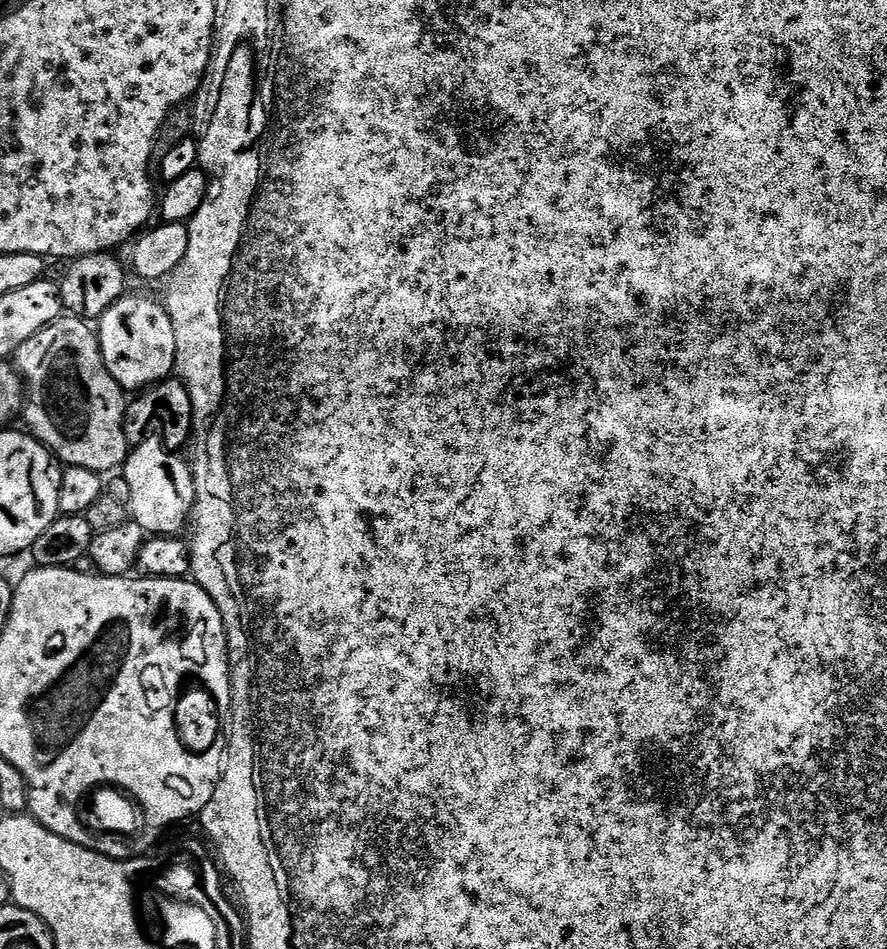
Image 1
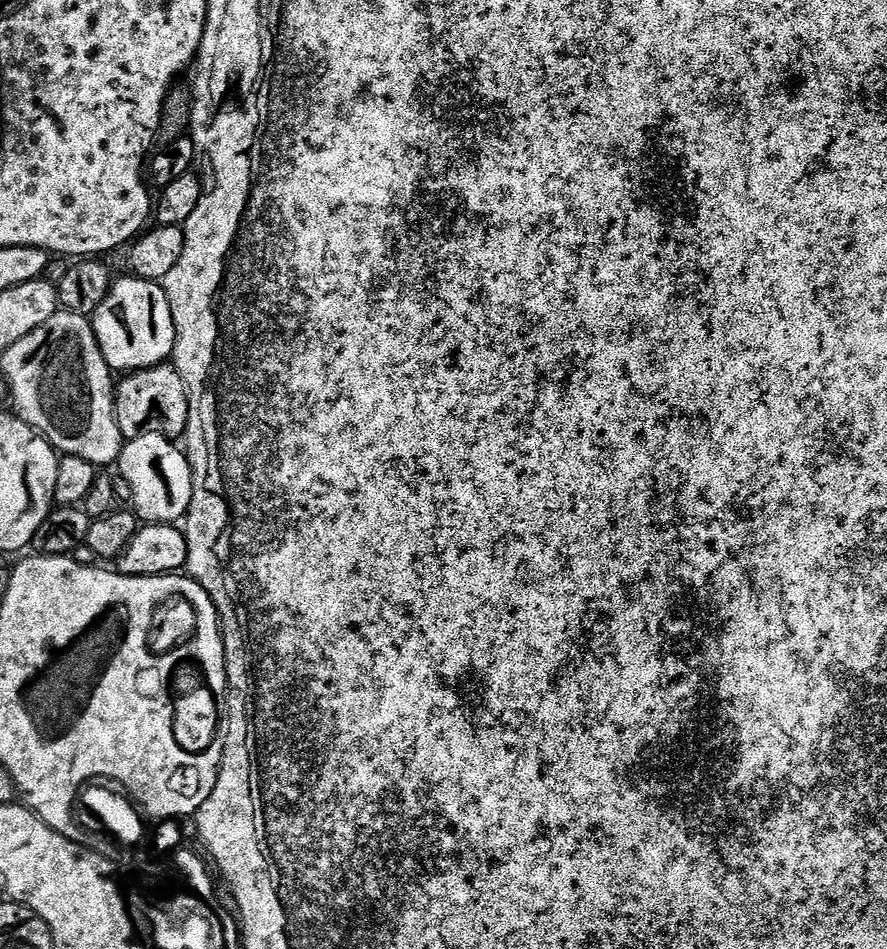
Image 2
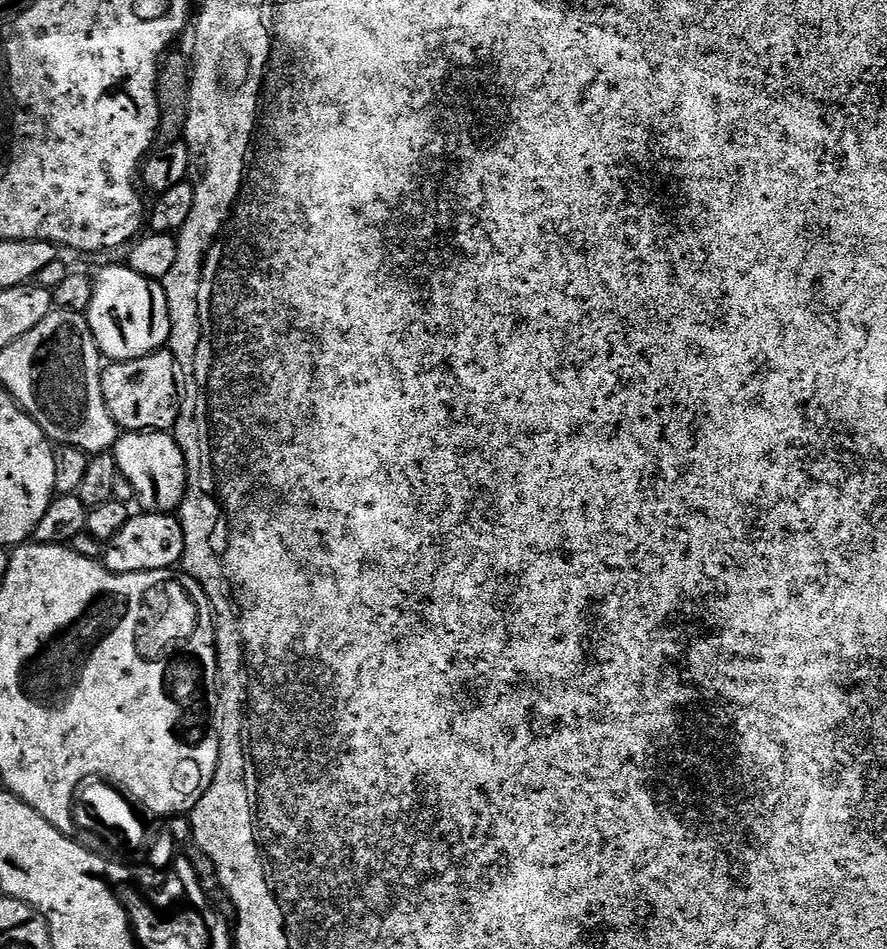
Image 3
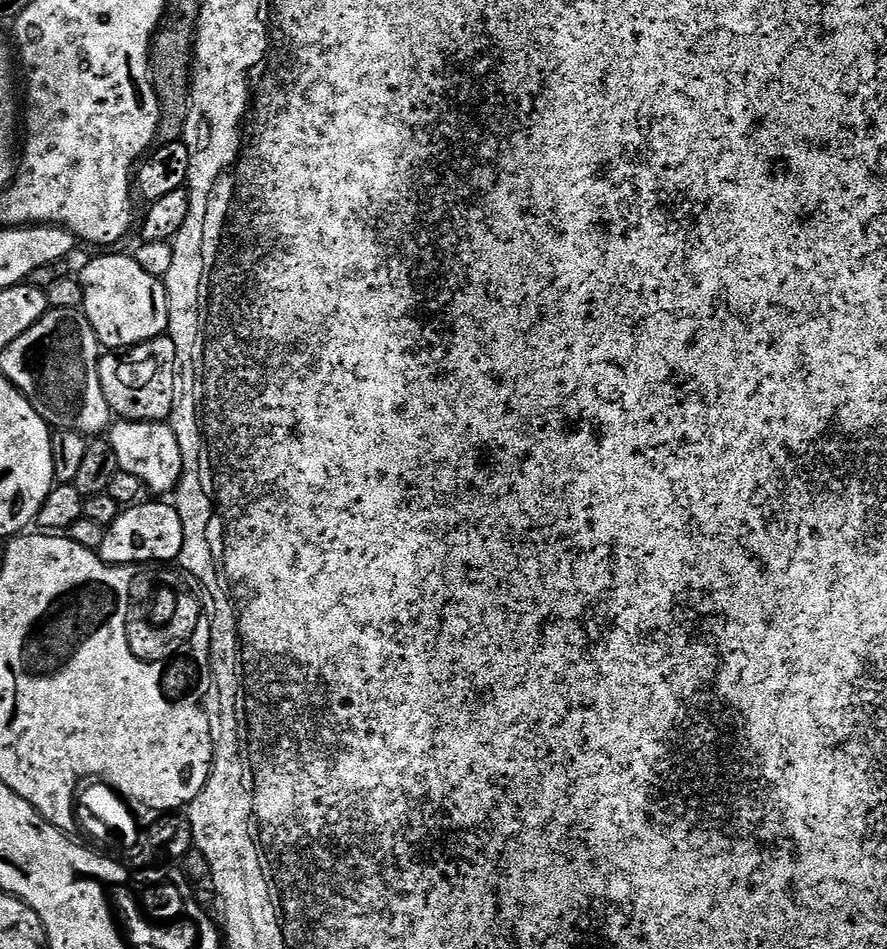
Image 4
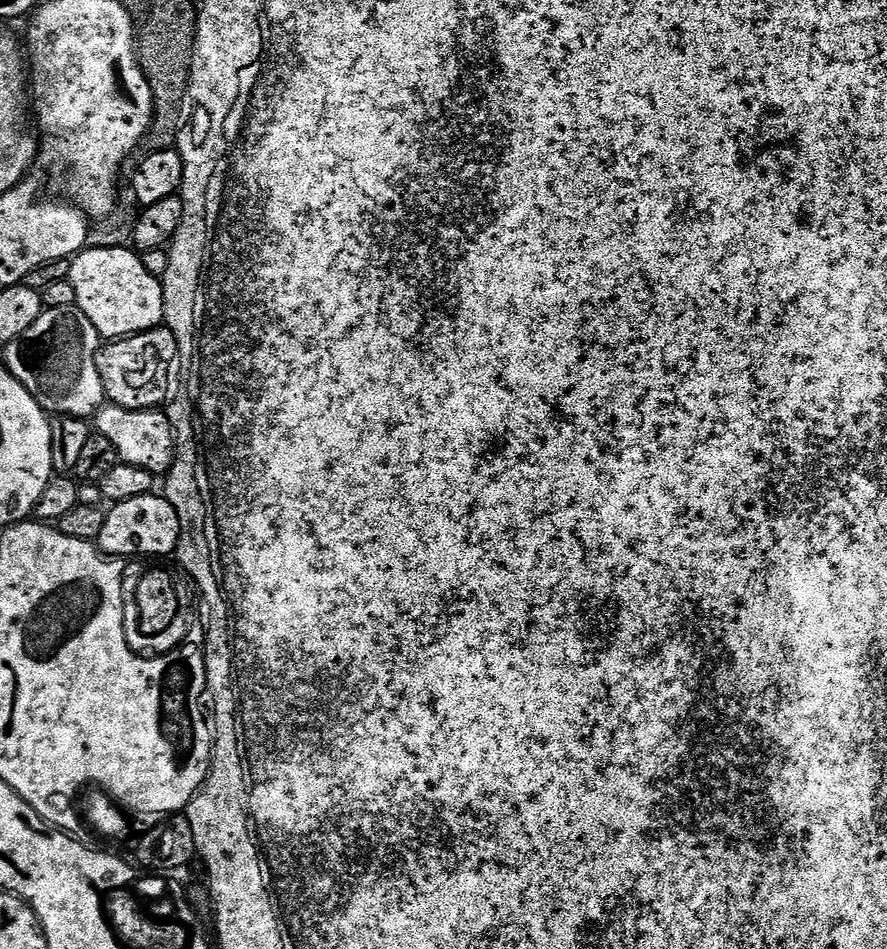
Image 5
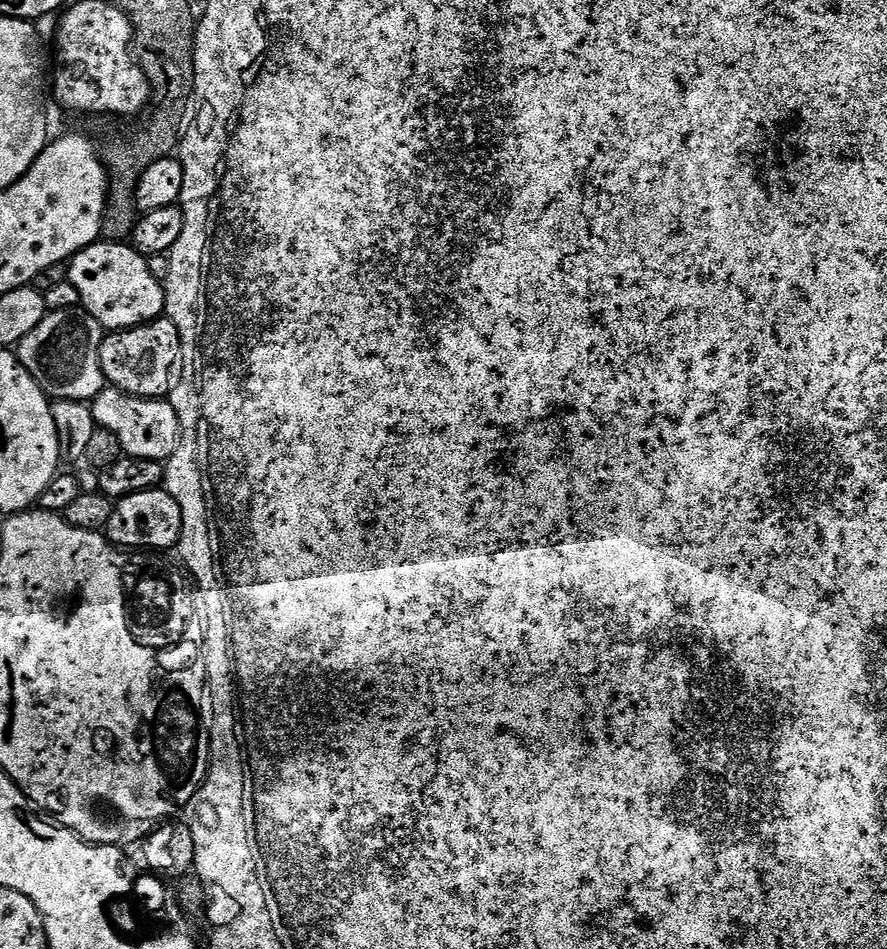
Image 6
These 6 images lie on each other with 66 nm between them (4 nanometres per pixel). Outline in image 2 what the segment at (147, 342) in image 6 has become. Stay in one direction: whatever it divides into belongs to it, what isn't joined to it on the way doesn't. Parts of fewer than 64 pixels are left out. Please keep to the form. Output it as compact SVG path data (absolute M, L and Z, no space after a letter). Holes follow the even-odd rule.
M171 363L121 375L114 388L114 399L118 430L122 430L125 441L146 434L158 434L176 442L188 428L188 390L184 386L184 379Z

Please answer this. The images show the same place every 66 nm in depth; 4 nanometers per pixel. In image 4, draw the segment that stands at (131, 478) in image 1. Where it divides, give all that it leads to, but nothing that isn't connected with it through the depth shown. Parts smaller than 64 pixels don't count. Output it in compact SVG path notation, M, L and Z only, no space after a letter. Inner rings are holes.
M117 419L109 427L106 439L114 454L118 454L121 472L134 474L134 478L141 480L149 493L157 492L157 497L167 497L167 492L168 495L175 493L186 458L178 446L178 438L171 423Z

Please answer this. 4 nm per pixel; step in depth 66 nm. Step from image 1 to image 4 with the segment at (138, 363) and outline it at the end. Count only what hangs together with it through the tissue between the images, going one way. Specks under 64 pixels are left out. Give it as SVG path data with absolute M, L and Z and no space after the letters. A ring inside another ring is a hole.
M106 254L90 261L82 272L84 294L82 311L95 330L101 345L108 350L127 350L150 338L165 335L169 304L163 279L148 274L133 255Z

